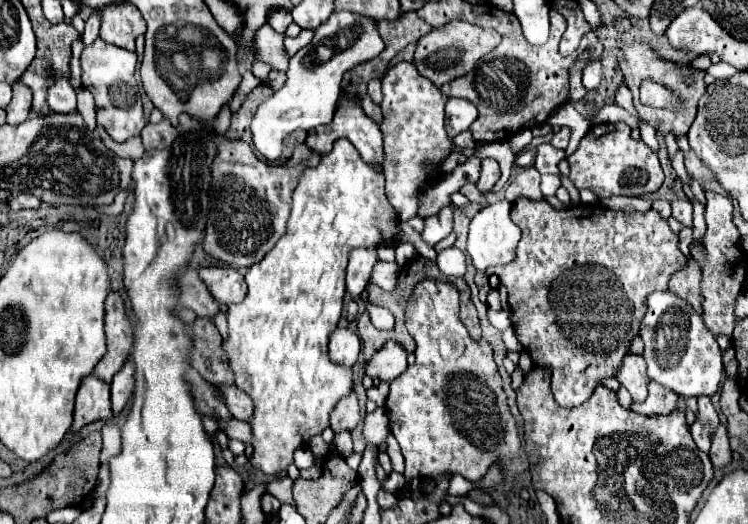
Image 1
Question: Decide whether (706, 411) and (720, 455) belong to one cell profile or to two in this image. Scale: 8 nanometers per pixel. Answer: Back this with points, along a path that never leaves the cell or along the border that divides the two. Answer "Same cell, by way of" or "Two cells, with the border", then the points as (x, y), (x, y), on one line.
Two cells, with the border (709, 453), (712, 445), (712, 438), (714, 437), (714, 434), (717, 432), (717, 429), (722, 424)

